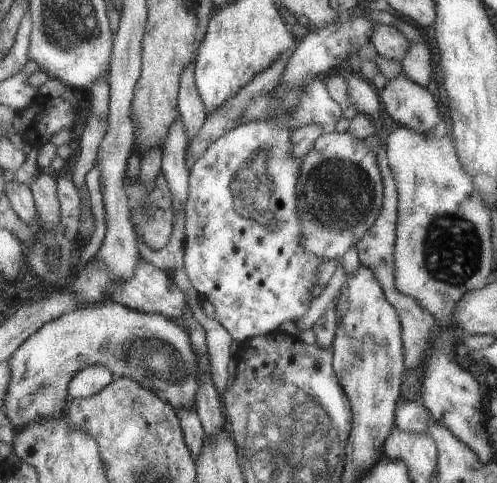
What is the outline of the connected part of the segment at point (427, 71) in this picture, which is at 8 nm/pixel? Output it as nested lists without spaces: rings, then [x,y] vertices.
[[[409,42],[405,56],[399,60],[402,72],[419,86],[427,86],[431,80],[431,52],[425,42]]]

